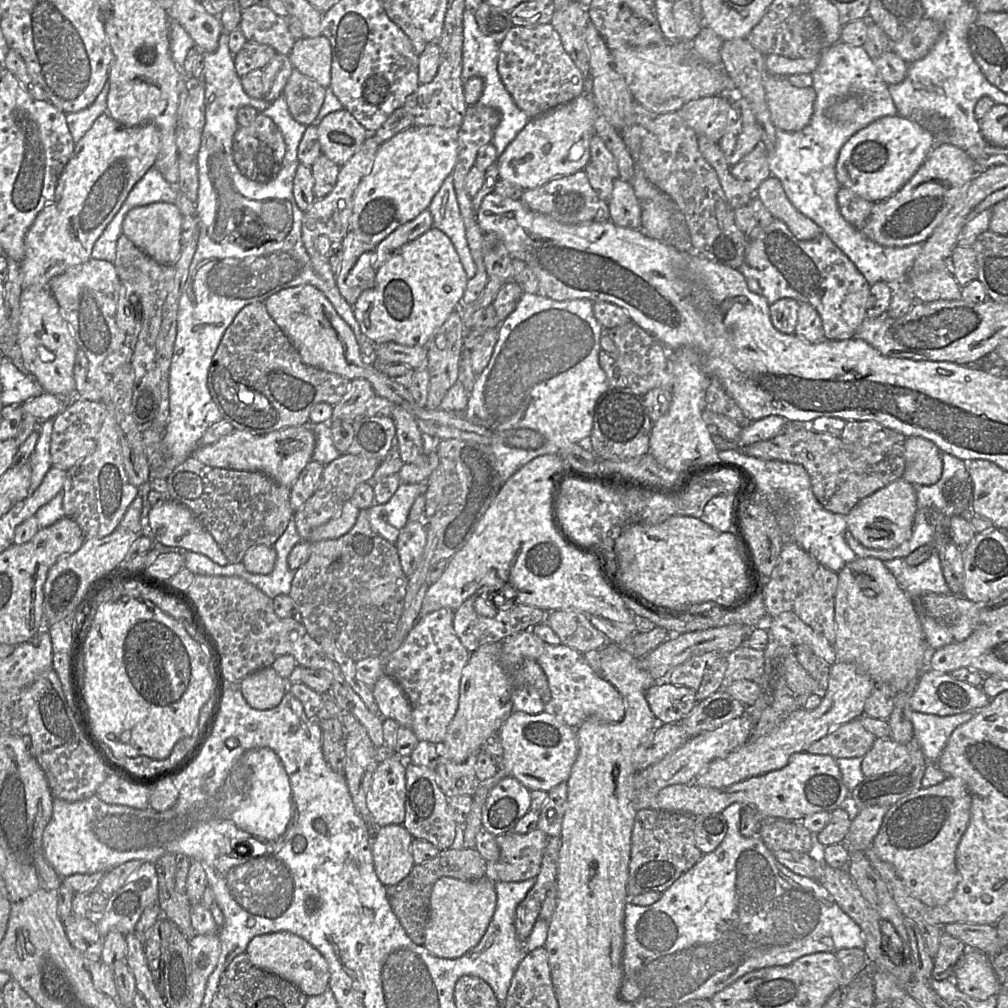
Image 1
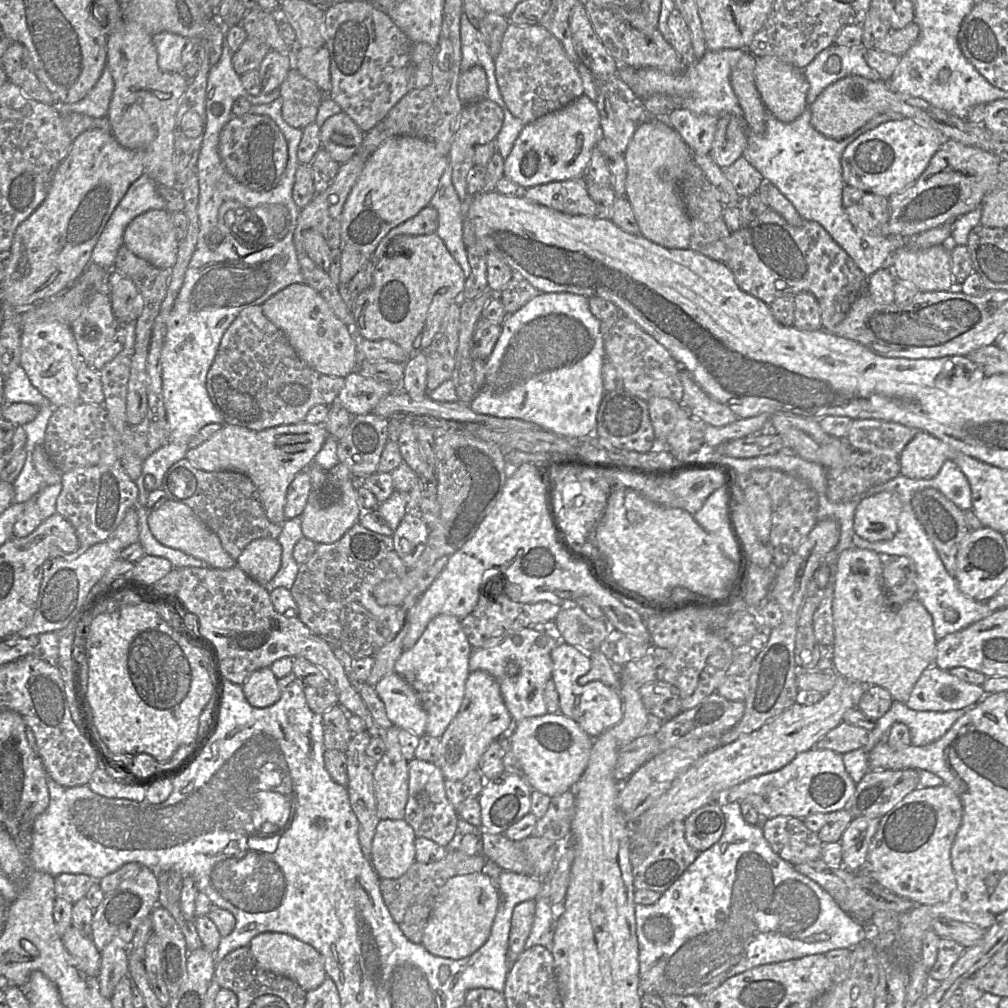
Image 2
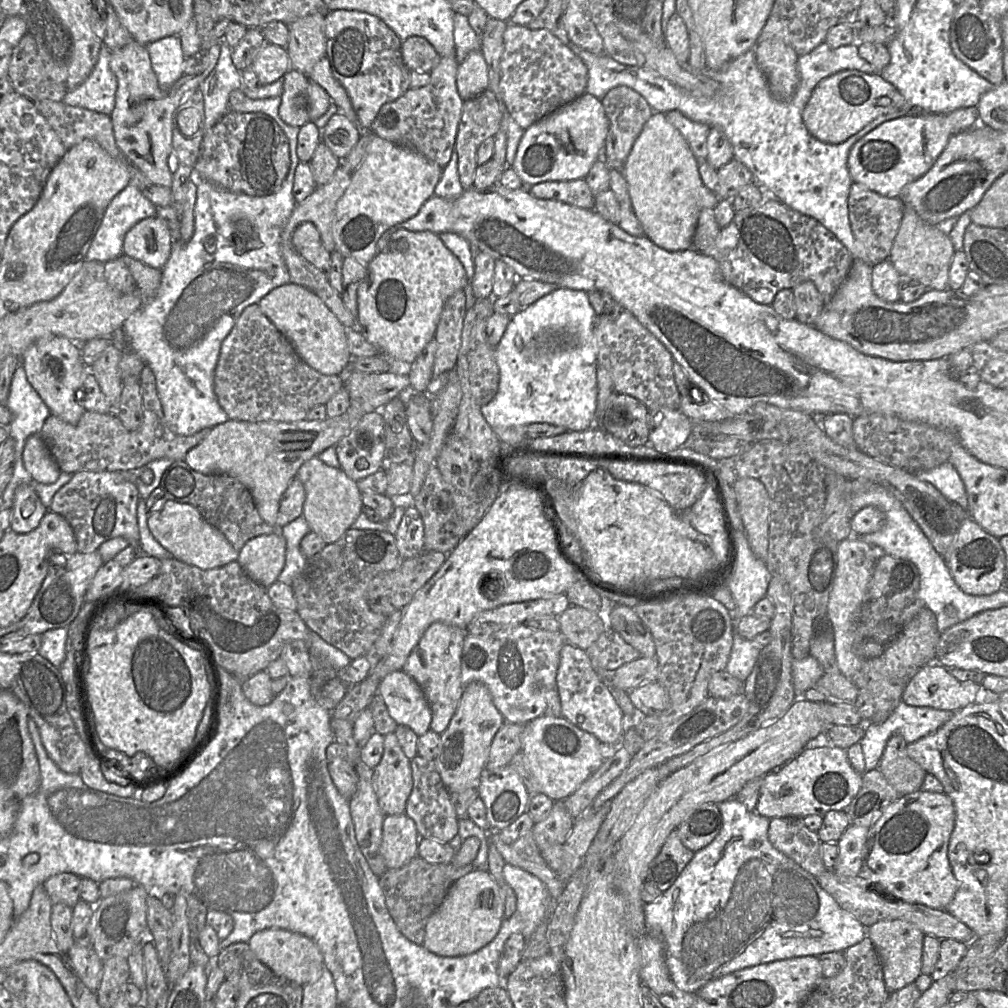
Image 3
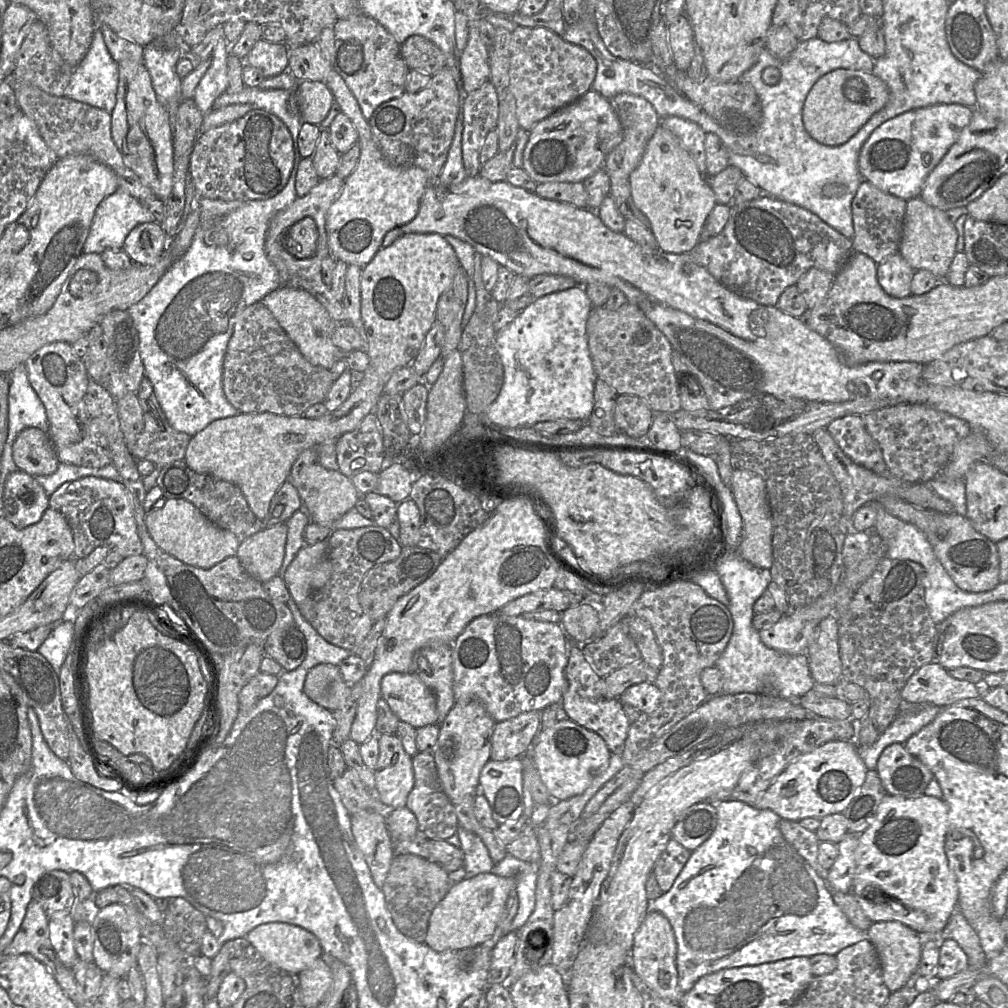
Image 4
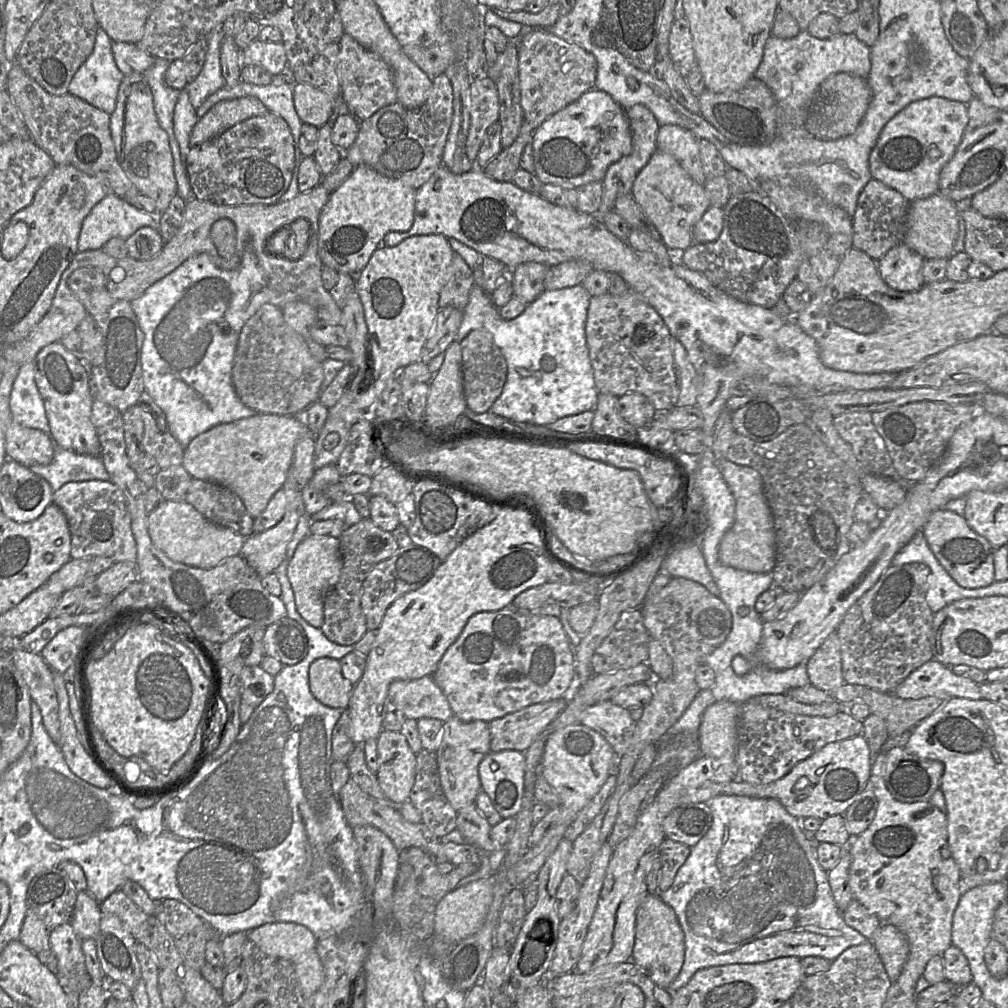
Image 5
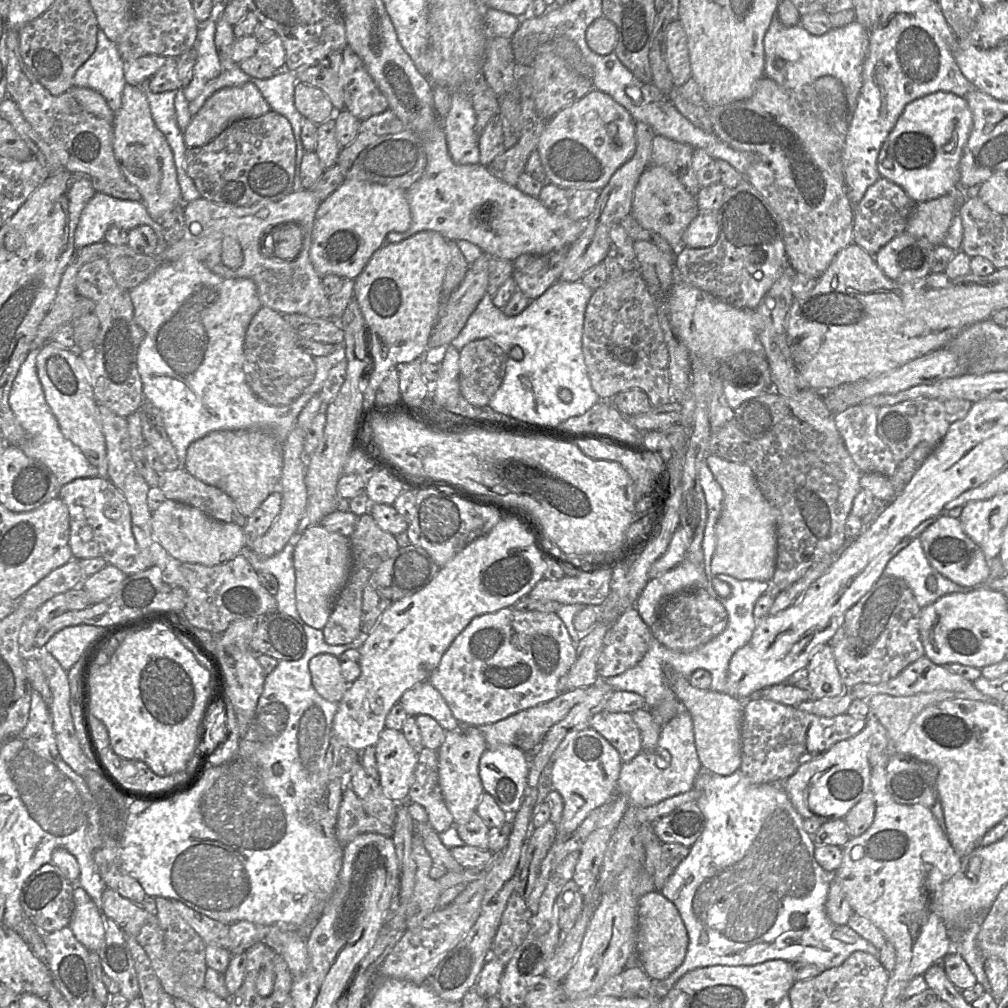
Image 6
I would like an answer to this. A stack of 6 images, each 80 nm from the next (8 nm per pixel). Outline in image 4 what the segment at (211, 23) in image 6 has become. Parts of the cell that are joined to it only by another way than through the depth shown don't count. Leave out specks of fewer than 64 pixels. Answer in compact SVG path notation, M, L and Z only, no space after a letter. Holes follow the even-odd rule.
M222 35L213 50L211 65L193 94L193 100L203 115L212 110L214 101L227 89L227 58L230 52L231 46Z

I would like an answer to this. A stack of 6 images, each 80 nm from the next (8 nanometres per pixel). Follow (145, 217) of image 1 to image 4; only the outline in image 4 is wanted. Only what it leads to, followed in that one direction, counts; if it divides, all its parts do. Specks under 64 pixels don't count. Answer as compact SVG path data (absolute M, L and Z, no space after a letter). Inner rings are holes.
M154 221L137 225L127 235L123 250L136 264L155 264L164 253L168 236L162 226Z

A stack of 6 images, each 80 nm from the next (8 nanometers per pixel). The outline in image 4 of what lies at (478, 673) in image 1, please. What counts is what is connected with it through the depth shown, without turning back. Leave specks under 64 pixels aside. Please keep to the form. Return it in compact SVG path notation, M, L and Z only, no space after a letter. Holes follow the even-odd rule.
M470 701L456 703L440 725L434 760L443 790L453 805L467 795L476 794L481 771L490 760L495 724L480 702Z

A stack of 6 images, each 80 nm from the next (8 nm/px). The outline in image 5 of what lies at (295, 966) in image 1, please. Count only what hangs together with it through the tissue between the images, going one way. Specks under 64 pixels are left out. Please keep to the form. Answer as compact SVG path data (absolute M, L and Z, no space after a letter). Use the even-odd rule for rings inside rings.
M292 922L266 923L247 932L248 940L254 942L266 954L288 960L295 964L303 955L315 951L317 938L306 927Z

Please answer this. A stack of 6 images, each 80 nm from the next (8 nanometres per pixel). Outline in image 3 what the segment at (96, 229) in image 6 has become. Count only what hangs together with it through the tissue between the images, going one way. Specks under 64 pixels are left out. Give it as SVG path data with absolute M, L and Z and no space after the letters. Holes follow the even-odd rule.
M128 184L109 203L100 226L86 254L86 261L105 263L123 254L123 242L126 233L139 221L156 215L156 206L149 201L139 189Z

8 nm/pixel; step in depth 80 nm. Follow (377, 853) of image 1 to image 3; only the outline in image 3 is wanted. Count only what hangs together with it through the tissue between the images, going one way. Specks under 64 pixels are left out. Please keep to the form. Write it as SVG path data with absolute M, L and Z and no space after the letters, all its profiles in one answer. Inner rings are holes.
M405 813L386 815L380 851L387 868L400 868L416 857L421 838L415 822Z

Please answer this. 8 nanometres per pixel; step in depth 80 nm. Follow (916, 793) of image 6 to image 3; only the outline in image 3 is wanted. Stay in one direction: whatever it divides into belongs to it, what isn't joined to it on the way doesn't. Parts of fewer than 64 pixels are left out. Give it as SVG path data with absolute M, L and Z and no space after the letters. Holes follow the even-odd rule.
M900 734L891 736L878 766L900 796L921 790L927 774L917 762L907 755L907 745Z

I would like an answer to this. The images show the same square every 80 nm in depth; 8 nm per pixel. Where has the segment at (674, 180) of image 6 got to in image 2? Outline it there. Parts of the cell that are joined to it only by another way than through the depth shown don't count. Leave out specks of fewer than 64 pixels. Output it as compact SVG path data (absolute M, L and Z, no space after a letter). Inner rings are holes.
M648 117L635 131L624 153L627 165L626 197L639 226L639 234L669 249L687 249L691 222L673 177L679 177L694 155L665 118ZM668 171L664 176L662 172Z

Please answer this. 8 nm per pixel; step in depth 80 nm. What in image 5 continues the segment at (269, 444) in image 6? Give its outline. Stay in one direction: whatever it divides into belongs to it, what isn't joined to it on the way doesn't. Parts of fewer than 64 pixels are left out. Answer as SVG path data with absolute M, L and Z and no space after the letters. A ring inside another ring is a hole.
M257 413L248 418L216 425L196 436L184 450L182 465L193 477L217 483L235 492L255 519L266 509L272 496L283 487L293 462L295 447L306 432L303 418Z

